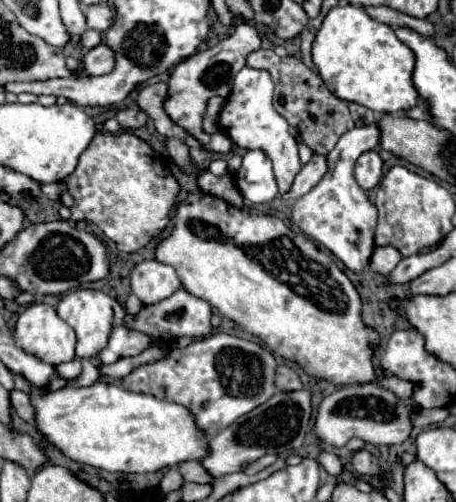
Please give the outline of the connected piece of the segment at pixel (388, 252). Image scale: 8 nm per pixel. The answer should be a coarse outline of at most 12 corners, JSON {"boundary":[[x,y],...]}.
{"boundary":[[392,245],[376,247],[370,259],[374,271],[386,275],[402,261]]}

